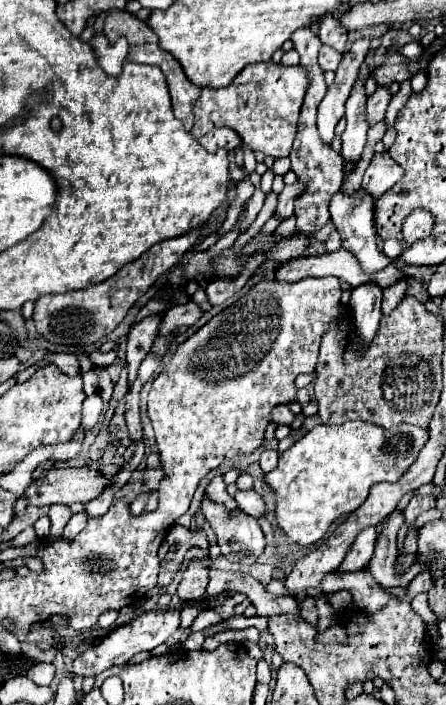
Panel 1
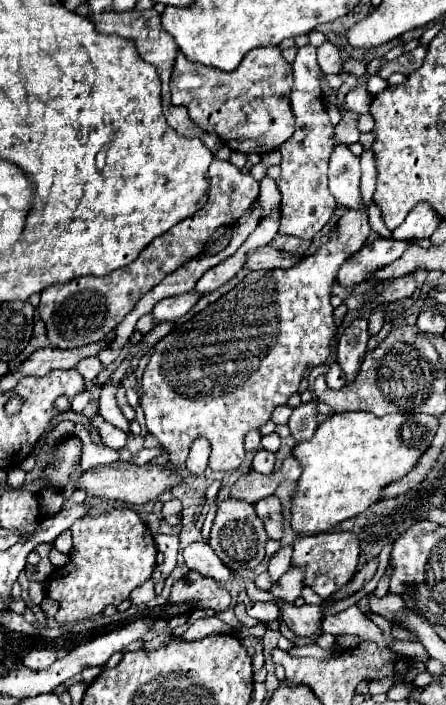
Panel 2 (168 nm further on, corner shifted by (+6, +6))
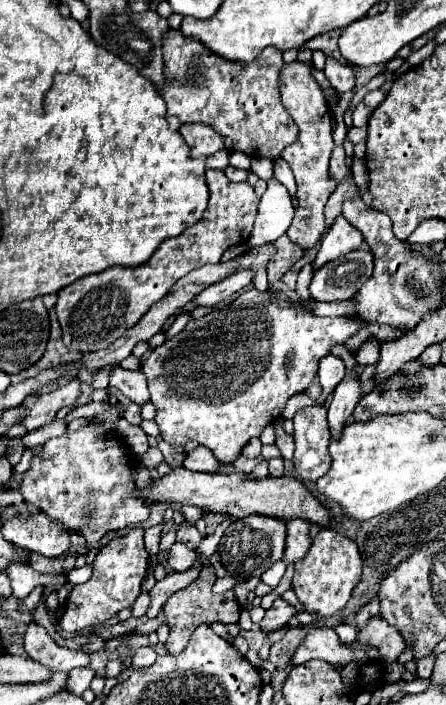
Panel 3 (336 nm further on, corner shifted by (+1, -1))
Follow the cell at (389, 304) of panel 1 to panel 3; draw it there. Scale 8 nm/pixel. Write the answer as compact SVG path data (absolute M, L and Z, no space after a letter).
M369 338L361 344L361 348L357 350L357 362L359 364L375 364L379 360L379 350L381 350L381 342L377 338Z

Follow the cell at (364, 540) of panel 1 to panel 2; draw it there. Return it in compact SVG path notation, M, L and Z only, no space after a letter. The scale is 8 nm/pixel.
M332 531L332 533L314 533L302 535L294 541L292 567L304 569L304 585L314 589L324 601L330 601L336 591L340 591L356 573L358 565L358 539L350 531Z

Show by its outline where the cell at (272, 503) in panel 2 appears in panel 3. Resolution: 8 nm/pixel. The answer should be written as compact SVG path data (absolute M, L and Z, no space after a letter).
M293 518L293 520L285 520L287 526L287 538L285 538L285 554L283 560L289 562L297 562L299 558L303 558L311 546L309 540L309 522L301 520L301 518Z

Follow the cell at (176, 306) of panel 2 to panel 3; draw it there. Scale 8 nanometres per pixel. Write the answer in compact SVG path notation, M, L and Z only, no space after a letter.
M241 270L241 272L229 276L229 278L221 280L221 282L217 282L217 284L211 284L209 288L205 288L201 294L197 294L193 298L193 302L197 306L215 306L221 300L229 298L233 292L237 292L237 290L245 288L247 284L251 284L251 280L253 280L253 272Z

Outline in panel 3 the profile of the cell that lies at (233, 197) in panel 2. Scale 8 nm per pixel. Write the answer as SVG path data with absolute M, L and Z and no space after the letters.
M207 170L205 176L211 194L209 206L205 216L193 224L189 232L183 232L177 240L165 240L165 244L161 244L161 248L157 248L157 252L143 266L109 268L59 290L55 314L63 330L63 344L67 348L79 352L107 348L113 340L133 328L149 306L161 300L181 276L193 272L193 268L217 264L229 246L249 238L259 204L259 196L253 192L253 186L249 186L249 182L235 184L221 170Z

